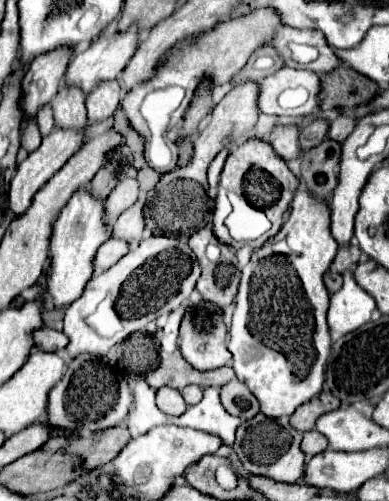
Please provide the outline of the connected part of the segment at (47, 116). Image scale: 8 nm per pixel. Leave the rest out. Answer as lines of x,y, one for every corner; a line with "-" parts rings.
44,104
44,106
38,110
36,122
38,122
38,126
40,126
42,136
46,136
46,134
54,128
54,118
52,118
52,108
50,108
50,104

